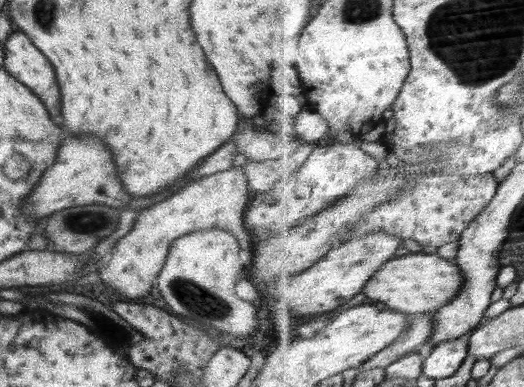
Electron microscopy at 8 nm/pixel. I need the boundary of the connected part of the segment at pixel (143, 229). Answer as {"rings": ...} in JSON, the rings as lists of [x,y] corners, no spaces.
{"rings":[[[232,166],[225,172],[199,178],[189,186],[155,205],[142,209],[135,220],[133,228],[118,239],[111,254],[98,269],[98,277],[102,283],[113,287],[125,297],[143,297],[157,283],[157,277],[164,267],[171,242],[199,230],[219,228],[231,232],[240,243],[243,255],[250,260],[253,254],[255,239],[243,227],[243,213],[254,198],[247,185],[247,179],[241,169]]]}

